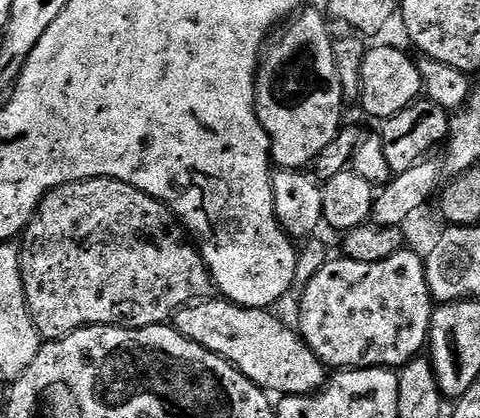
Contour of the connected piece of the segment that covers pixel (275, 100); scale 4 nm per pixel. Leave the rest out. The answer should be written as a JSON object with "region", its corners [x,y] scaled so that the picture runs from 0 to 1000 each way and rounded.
{"region":[[[613,38],[588,79],[550,110],[535,158],[535,292],[560,328],[567,392],[613,409],[650,397],[715,306],[698,100],[685,91],[675,38],[627,38]]]}

